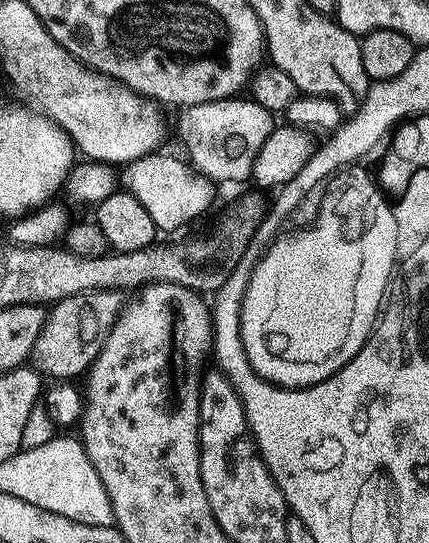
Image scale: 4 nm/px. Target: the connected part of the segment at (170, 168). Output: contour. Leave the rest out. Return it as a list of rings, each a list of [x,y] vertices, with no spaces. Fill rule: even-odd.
[[[156,150],[124,167],[121,184],[135,195],[137,202],[141,202],[145,210],[149,210],[149,218],[153,218],[160,233],[175,232],[210,210],[217,188],[210,178],[191,167],[186,159],[178,160],[175,156],[162,156],[161,153],[162,151]]]

